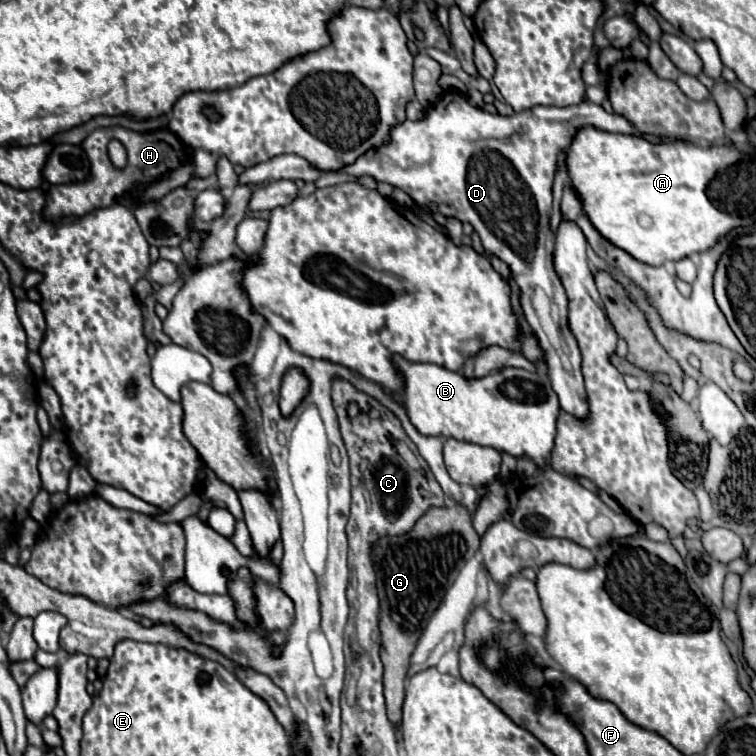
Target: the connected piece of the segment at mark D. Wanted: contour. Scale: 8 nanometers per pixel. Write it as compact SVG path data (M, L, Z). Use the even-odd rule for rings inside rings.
M445 92L437 104L427 108L423 120L405 120L395 126L395 130L391 130L391 146L371 150L371 154L359 158L355 166L341 170L355 176L371 176L379 182L397 186L417 204L443 216L469 222L475 228L483 242L485 256L495 256L511 268L511 276L521 292L525 320L539 340L549 382L559 396L559 404L567 412L575 414L575 418L583 418L583 414L587 414L587 400L581 376L581 354L567 328L567 296L553 270L553 236L549 230L549 214L557 156L571 144L571 138L579 126L631 134L653 144L675 140L641 134L625 116L615 112L609 114L599 104L589 100L563 108L533 106L529 110L515 112L513 116L501 116L471 106L459 92ZM531 286L541 288L551 300L553 324L559 330L557 348L549 340L531 306Z

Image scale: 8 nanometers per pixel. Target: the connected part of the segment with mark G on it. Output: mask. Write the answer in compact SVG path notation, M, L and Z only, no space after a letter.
M441 506L441 508L429 508L409 532L399 534L399 536L383 536L373 544L373 566L375 566L375 576L377 576L377 594L379 594L379 630L381 630L381 662L383 662L383 686L385 686L385 700L387 700L387 714L393 724L399 724L401 720L401 706L403 706L403 680L407 676L407 666L409 666L409 656L417 644L417 638L421 630L425 628L427 620L433 616L433 612L439 608L445 592L453 586L459 570L465 566L465 562L475 554L479 548L481 538L473 530L471 524L471 514L463 506Z

